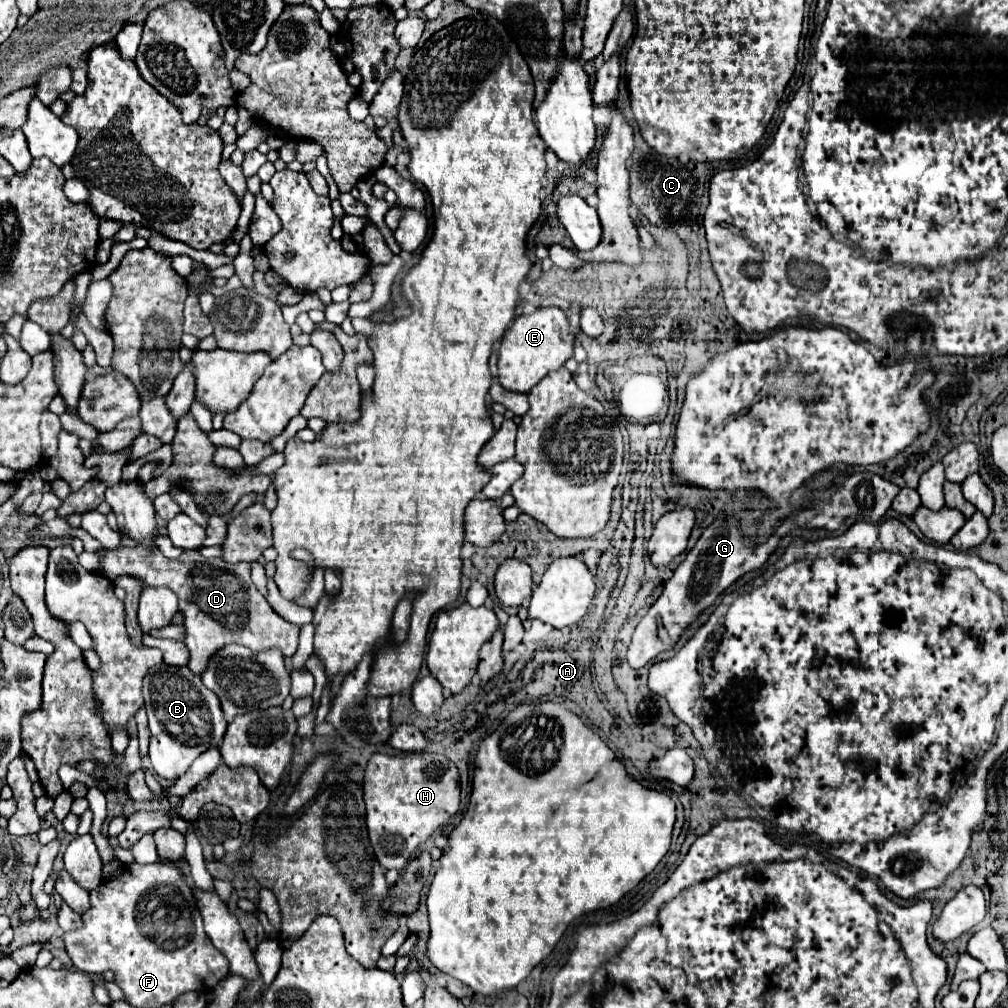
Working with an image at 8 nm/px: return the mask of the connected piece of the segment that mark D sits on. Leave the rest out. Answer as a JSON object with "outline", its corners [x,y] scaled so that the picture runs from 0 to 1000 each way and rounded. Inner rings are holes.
{"outline":[[[120,529],[120,545],[104,547],[100,568],[110,576],[120,570],[136,570],[148,580],[164,580],[176,588],[178,608],[186,626],[184,640],[189,650],[186,662],[195,670],[201,668],[209,650],[225,638],[239,638],[251,646],[275,642],[283,652],[295,646],[297,622],[277,612],[253,584],[247,559],[227,561],[221,555],[205,555],[195,547],[184,547],[178,555],[166,555],[158,543],[144,545],[144,541],[134,541],[134,537]]]}

